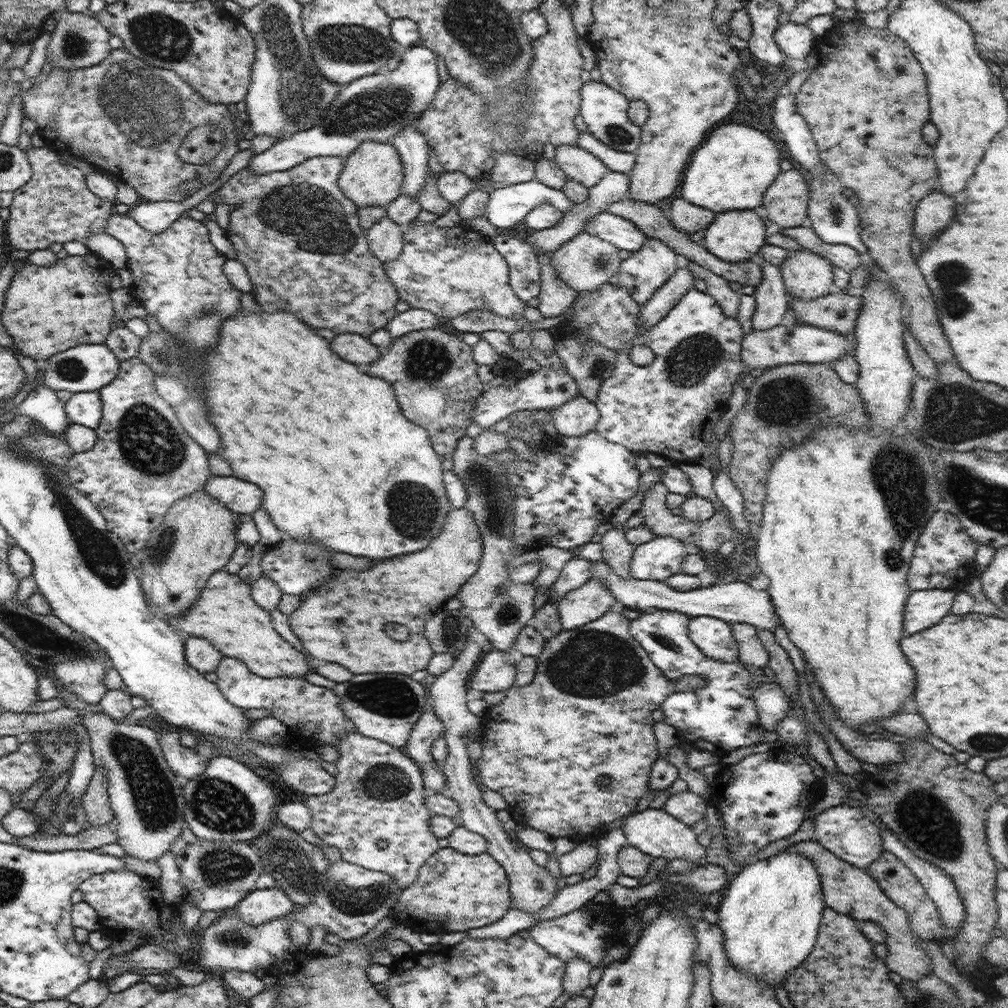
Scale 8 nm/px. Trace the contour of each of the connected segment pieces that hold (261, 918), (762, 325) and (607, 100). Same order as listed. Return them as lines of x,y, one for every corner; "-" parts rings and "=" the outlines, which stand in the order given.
278,886
264,890
255,888
237,904
236,913
246,923
261,925
284,916
295,906
286,892
=
759,261
762,275
753,294
755,296
753,328
763,331
778,326
790,307
781,268
768,261
=
602,81
584,82
581,88
581,115
589,132
614,150
635,153
641,141
641,127
628,118
629,100

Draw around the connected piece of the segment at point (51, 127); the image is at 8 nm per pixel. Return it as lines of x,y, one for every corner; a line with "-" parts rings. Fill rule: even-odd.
124,48
112,49
111,53
108,55
108,58
105,58
102,62
88,68
79,68
67,71
58,67
54,67
53,69
49,70
46,80
32,85
32,87
28,89
25,94
22,93
21,95
26,116
30,120
36,122
37,127
39,128
38,133
41,137
43,137
45,145
54,148
57,152
68,152
71,156
83,158
83,160
87,161
89,164
102,167
102,170
106,170
106,172
110,172
110,174
118,176
118,178
120,178
120,182
127,183
131,188
136,190
140,201
184,201
186,200
186,196
180,192
180,187
182,187
186,181
194,181
194,179
198,179
198,181
202,181
202,185
204,186
214,183
214,181
216,181
218,177
223,174
223,171
228,164
230,164
232,156
241,151
241,148
239,147
239,139
242,132
236,127
236,125
234,125
234,122
232,121
234,114
230,112
225,104
212,104
211,102
208,102
195,88
192,88
192,86
190,86
187,82
184,82
184,80
182,80
176,74
176,72
165,68
158,68
146,62
139,62
134,55
131,55
-
203,124
220,125
224,129
224,148
216,155
216,158
212,162
204,166
185,165
177,155
177,150
180,148
180,143
184,140
184,137
188,134
188,132
190,132
193,128

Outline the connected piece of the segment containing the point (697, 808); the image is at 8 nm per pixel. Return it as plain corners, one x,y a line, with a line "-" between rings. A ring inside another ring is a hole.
686,791
682,794
663,798
663,809
688,826
696,824
698,820
706,818
706,804
704,798
692,792

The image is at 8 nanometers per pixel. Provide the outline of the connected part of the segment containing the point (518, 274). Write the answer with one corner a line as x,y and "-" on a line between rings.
497,234
491,239
492,245
496,251
507,260
509,266
509,283
514,289
514,292
527,303
531,298
538,297
541,289
541,272
539,260
536,252
532,249
530,242
510,236
506,234

